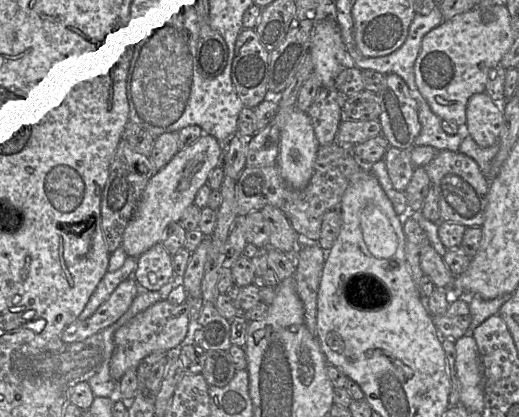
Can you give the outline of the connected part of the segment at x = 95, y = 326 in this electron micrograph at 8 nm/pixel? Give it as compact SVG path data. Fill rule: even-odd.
M134 278L122 282L95 313L84 321L80 321L76 332L71 336L66 329L63 341L67 343L81 342L101 330L111 326L123 316L139 292L139 285Z

